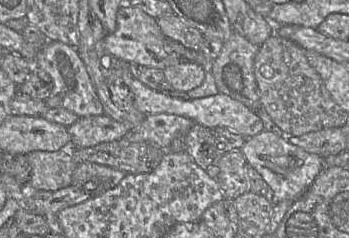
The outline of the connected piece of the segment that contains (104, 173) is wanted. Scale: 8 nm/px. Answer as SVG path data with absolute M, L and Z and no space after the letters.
M78 162L71 185L89 197L99 196L116 187L127 174L109 166L90 162Z

